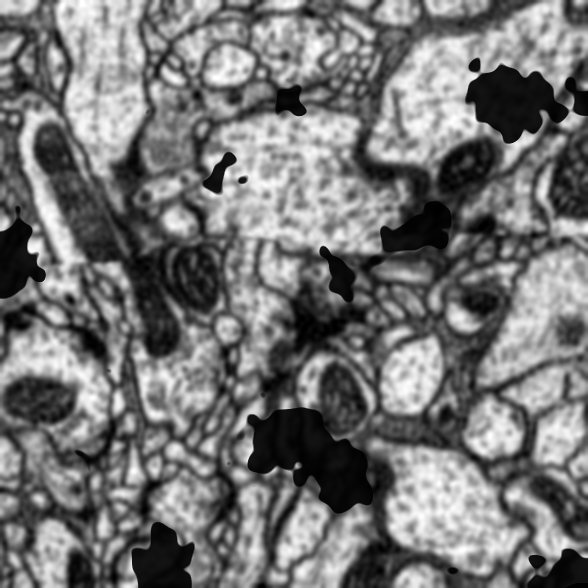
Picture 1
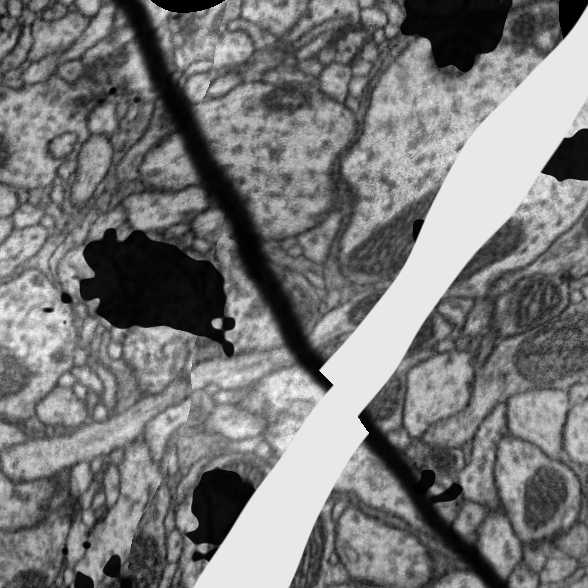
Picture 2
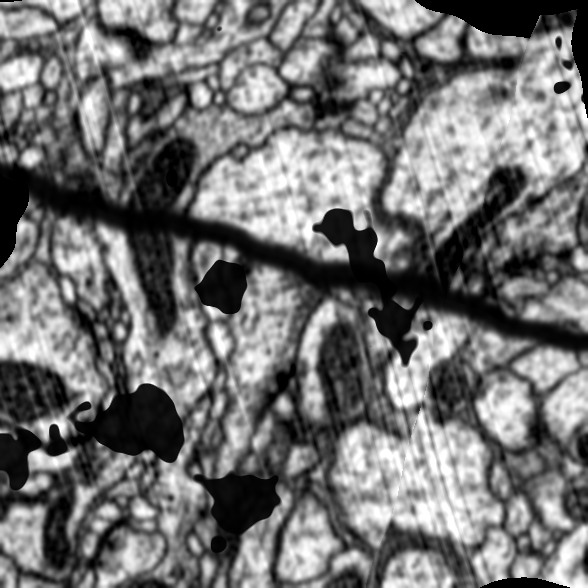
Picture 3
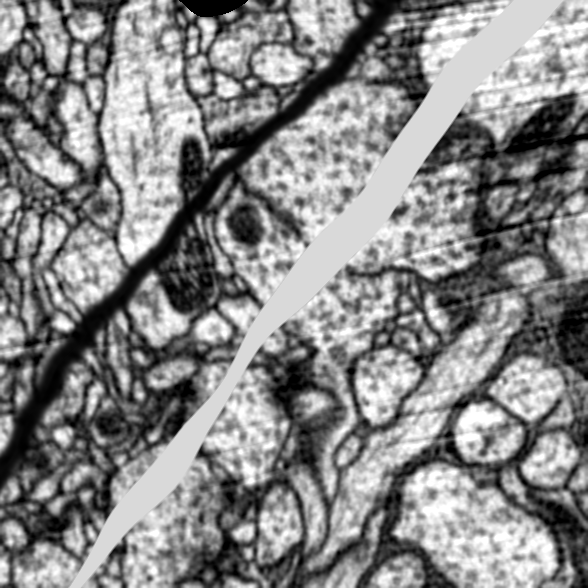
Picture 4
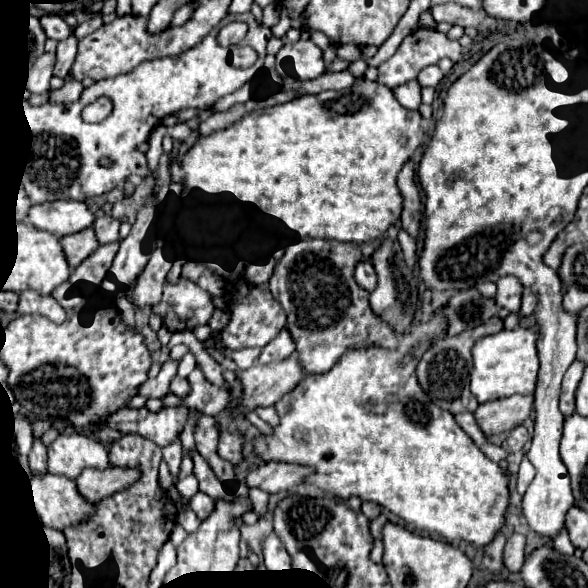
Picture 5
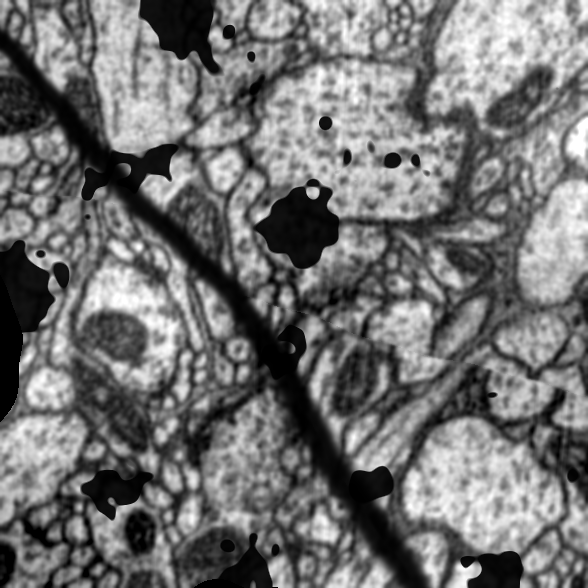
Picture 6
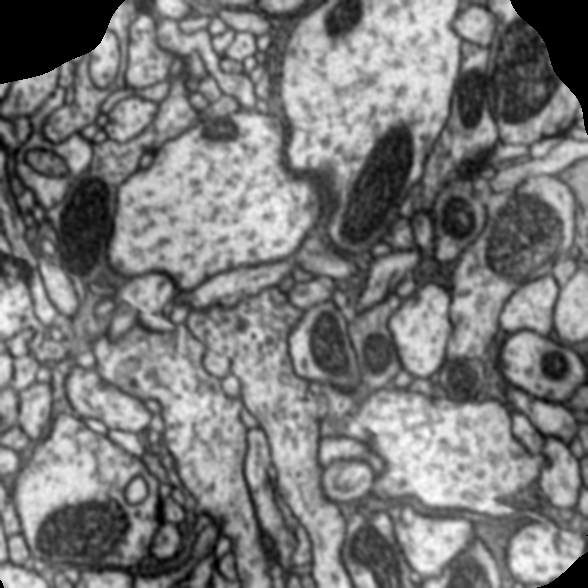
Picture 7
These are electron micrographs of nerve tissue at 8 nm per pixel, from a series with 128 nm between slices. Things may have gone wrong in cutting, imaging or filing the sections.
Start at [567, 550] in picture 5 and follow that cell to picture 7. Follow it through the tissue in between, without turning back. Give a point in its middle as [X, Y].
[586, 505]

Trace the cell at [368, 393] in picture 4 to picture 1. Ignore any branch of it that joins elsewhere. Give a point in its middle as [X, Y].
[410, 379]

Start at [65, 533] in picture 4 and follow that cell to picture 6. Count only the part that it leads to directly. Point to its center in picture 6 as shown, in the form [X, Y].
[123, 425]

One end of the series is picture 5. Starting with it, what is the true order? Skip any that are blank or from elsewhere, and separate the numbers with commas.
5, 2, 7, 3, 1, 6, 4

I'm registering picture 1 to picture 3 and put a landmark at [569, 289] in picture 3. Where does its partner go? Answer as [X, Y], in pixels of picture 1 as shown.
[570, 268]

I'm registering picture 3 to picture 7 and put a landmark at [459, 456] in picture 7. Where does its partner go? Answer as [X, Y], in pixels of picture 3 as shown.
[411, 475]

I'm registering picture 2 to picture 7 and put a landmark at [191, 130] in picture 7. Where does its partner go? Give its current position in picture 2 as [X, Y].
[273, 86]

